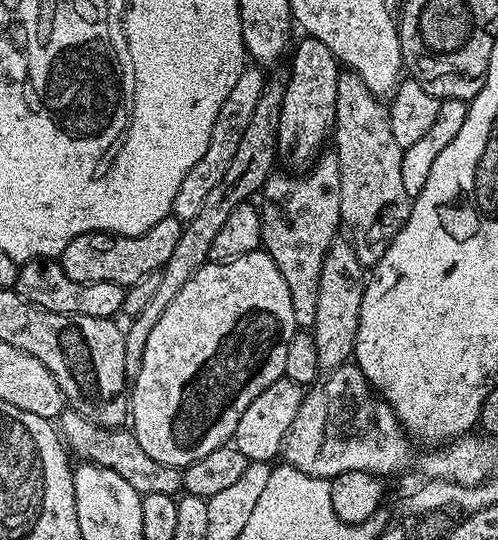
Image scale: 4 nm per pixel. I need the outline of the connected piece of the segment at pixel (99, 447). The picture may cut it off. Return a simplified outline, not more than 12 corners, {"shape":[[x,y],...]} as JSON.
{"shape":[[65,408],[58,432],[81,462],[142,495],[176,497],[183,472],[150,459],[135,433]]}

